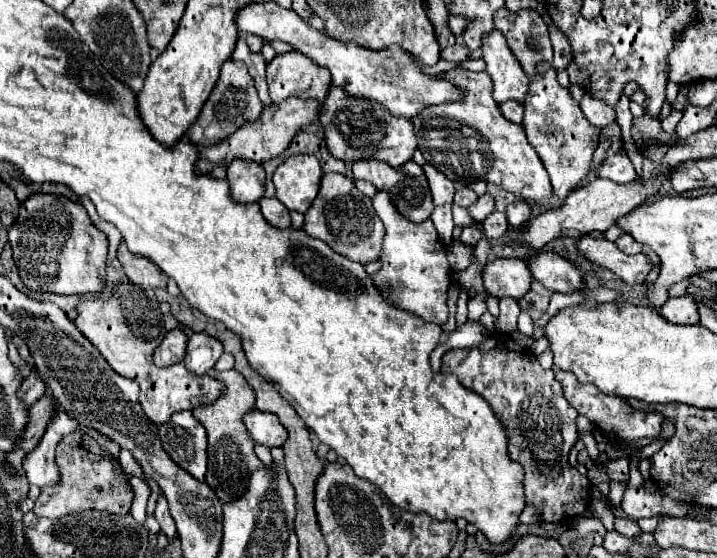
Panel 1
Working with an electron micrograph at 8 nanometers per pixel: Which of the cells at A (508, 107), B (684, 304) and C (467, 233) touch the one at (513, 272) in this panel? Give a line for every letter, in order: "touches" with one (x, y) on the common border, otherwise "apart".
A: apart
B: apart
C: apart

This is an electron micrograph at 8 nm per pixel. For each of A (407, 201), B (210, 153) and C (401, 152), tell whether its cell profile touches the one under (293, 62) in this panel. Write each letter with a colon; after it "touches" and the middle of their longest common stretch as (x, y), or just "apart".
A: apart
B: touches (299, 97)
C: touches (327, 92)

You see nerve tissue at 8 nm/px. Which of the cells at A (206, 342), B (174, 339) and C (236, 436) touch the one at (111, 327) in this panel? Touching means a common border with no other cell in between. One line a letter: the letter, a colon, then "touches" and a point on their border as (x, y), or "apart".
A: touches (192, 371)
B: touches (155, 350)
C: touches (218, 397)

